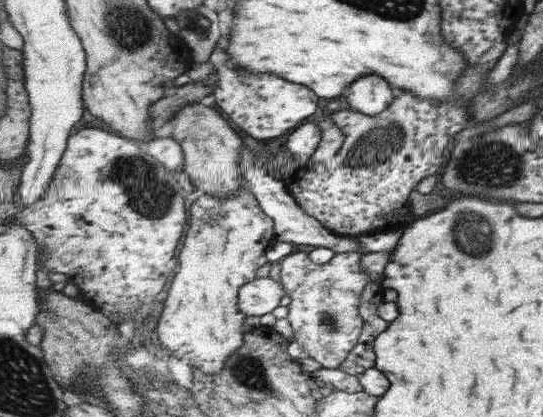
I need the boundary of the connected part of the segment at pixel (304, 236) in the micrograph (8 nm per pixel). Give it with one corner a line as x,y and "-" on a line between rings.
250,170
250,173
244,174
244,179
248,179
247,185
250,186
250,191
254,193
258,205
264,210
269,217
272,217
274,221
274,233
276,234
276,240
278,242
296,243
302,247
306,245
314,245
316,247
330,248
337,255
344,253
361,253
362,255
370,255
370,252
366,252
363,249
363,245
359,240
354,237
338,236
330,230
324,228
320,221
317,221
312,215
304,211
298,203
296,203
295,197
287,191
287,184
278,180
274,180
274,177
266,174
265,171
254,172

